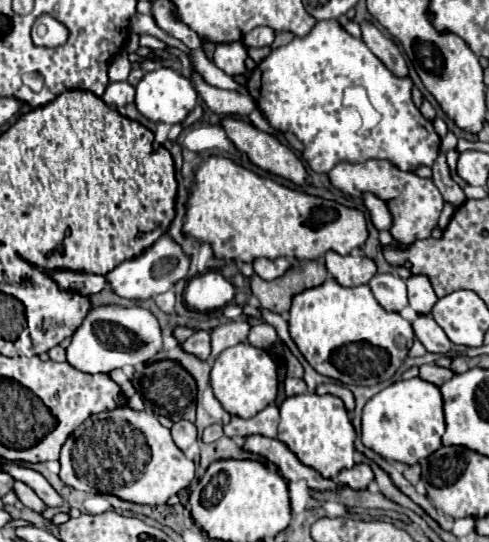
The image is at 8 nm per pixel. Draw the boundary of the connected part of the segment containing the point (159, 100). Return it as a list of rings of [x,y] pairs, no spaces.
[[[158,67],[146,73],[142,81],[136,85],[136,107],[146,119],[154,123],[168,123],[168,125],[182,123],[184,117],[194,109],[196,99],[198,99],[198,93],[192,81],[180,75],[178,71],[174,71],[172,67]]]

